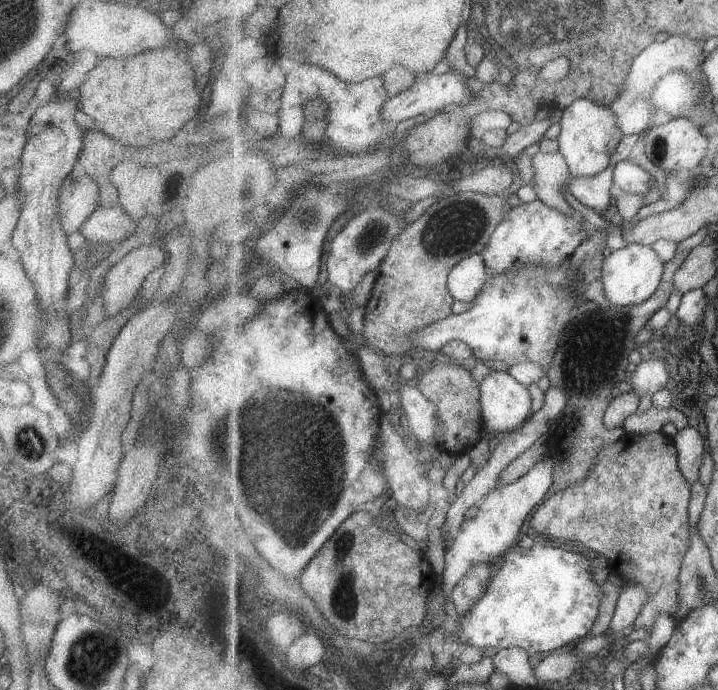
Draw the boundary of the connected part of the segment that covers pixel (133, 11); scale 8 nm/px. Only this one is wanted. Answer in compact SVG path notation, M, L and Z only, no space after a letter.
M136 1L130 6L120 2L84 2L72 12L70 24L66 22L63 34L66 37L63 48L70 50L70 54L92 50L100 58L136 56L148 50L156 50L160 46L166 48L170 44L180 44L180 39L174 34L172 27L162 23L151 5Z

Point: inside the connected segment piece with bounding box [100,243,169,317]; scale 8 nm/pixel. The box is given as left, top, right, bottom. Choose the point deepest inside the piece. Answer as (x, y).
(123, 281)

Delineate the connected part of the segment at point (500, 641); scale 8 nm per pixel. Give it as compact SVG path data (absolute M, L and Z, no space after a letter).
M544 539L538 541L534 548L526 548L522 544L512 546L512 550L504 557L502 568L492 577L486 598L478 602L470 614L460 616L457 623L450 629L458 629L454 636L459 642L471 644L478 649L492 648L508 649L520 647L530 654L567 649L572 642L582 641L596 626L600 616L602 598L606 596L602 585L594 581L590 557L560 546L551 546Z

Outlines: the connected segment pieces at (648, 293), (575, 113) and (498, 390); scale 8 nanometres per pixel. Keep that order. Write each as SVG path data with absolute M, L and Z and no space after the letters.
M630 243L628 246L613 251L606 259L601 259L604 270L606 296L614 305L636 306L646 302L661 287L666 276L667 261L658 254L652 245Z
M580 98L564 111L562 131L558 137L560 150L568 159L573 176L598 176L610 166L612 154L618 150L626 134L618 126L618 116L612 106L598 104L590 98Z
M492 371L481 389L485 424L497 436L522 428L534 413L531 388L506 371Z

